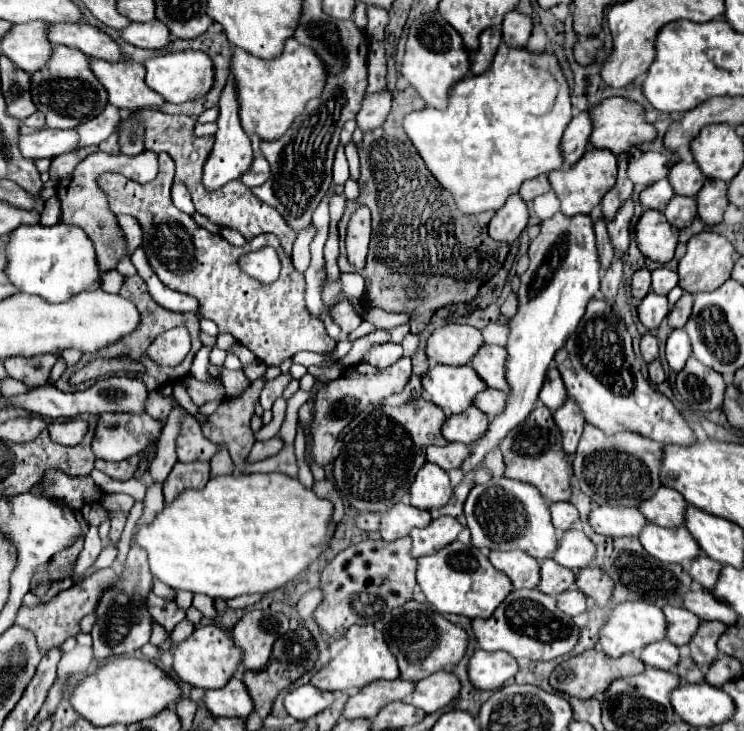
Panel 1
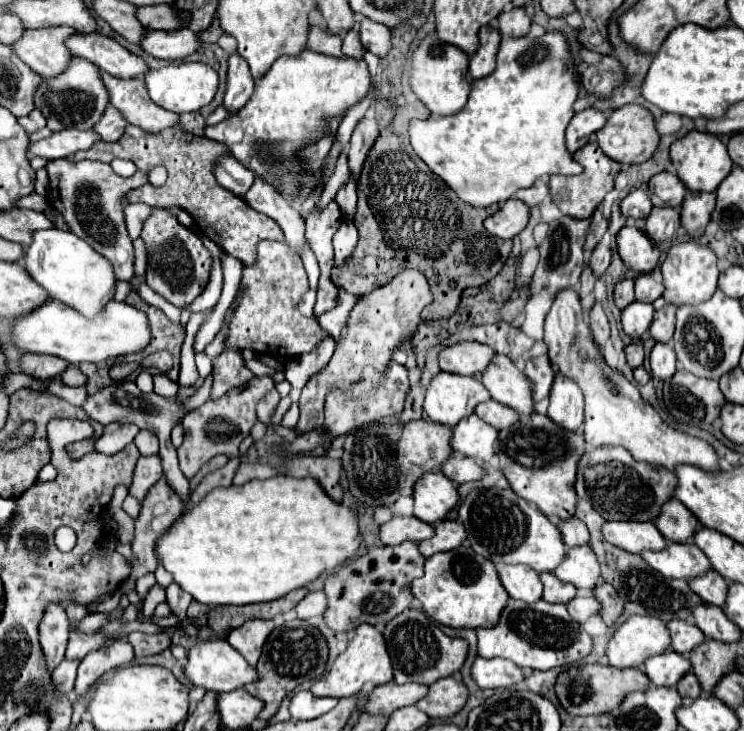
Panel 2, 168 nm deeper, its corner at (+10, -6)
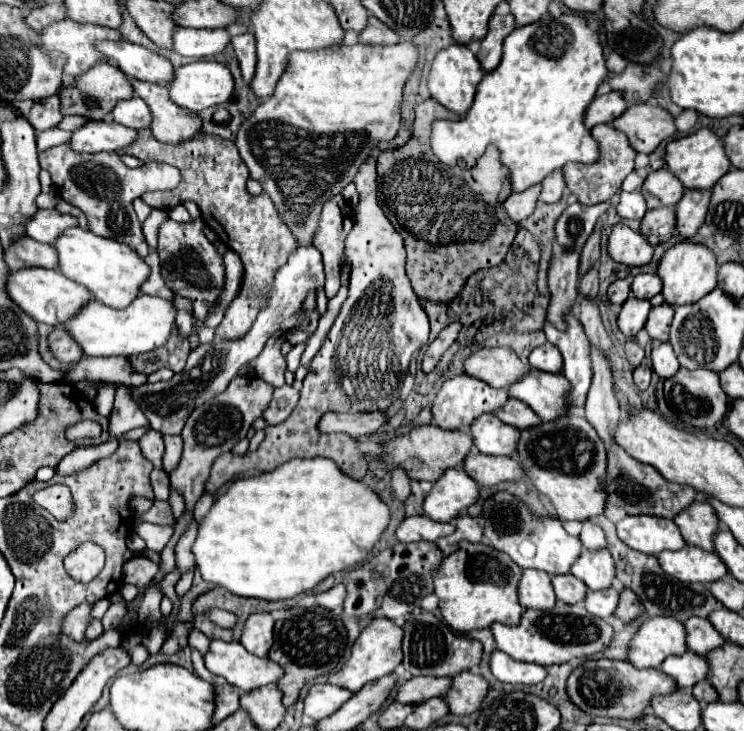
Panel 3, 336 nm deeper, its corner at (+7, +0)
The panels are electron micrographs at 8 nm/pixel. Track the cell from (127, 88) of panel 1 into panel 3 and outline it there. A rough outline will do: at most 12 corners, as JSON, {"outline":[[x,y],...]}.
{"outline":[[129,80],[151,110],[151,132],[175,144],[201,120],[171,102],[167,86]]}

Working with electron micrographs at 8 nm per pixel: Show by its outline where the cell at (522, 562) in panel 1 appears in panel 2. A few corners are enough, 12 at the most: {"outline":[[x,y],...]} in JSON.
{"outline":[[496,566],[514,600],[542,598],[540,576],[528,566]]}

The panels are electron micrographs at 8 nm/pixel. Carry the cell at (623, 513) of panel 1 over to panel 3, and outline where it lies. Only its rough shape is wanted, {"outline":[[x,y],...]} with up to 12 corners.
{"outline":[[625,516],[617,536],[645,554],[685,546],[675,522]]}

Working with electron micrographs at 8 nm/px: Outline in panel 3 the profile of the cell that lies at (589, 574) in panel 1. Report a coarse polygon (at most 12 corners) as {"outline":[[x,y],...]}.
{"outline":[[625,588],[615,616],[625,624],[641,614],[641,600]]}

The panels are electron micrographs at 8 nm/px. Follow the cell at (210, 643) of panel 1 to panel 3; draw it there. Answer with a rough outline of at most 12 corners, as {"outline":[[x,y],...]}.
{"outline":[[211,640],[203,660],[243,692],[273,684],[279,664]]}

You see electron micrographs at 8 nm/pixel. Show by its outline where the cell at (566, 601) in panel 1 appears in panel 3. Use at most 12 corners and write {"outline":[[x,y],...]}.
{"outline":[[615,588],[587,592],[587,612],[611,616],[619,602]]}

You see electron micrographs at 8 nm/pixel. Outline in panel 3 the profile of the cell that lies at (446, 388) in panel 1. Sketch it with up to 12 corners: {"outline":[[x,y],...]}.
{"outline":[[457,374],[433,402],[439,428],[467,428],[507,400],[505,390]]}

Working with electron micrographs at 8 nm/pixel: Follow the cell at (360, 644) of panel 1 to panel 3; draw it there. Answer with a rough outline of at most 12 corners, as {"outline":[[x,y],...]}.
{"outline":[[373,618],[329,684],[357,692],[401,662],[403,630]]}

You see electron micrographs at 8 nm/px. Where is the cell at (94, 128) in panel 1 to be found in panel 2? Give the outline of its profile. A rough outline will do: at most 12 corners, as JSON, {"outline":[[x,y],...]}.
{"outline":[[108,106],[94,130],[104,142],[124,134],[128,122],[114,106]]}

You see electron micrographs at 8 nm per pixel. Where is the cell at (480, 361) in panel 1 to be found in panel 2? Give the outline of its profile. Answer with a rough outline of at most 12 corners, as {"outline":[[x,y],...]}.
{"outline":[[508,356],[484,370],[480,382],[496,402],[522,416],[536,410],[532,382]]}

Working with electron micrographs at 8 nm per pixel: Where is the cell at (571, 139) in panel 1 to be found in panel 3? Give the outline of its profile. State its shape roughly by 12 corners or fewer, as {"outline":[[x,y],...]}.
{"outline":[[619,92],[595,96],[585,128],[615,120],[625,110]]}

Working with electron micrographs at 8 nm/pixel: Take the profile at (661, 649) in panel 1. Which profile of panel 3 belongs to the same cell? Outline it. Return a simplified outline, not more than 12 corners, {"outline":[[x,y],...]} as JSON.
{"outline":[[687,650],[669,656],[659,670],[691,690],[707,678],[707,660]]}

